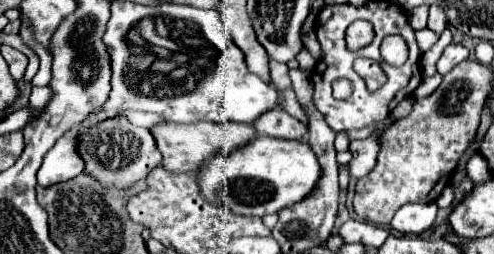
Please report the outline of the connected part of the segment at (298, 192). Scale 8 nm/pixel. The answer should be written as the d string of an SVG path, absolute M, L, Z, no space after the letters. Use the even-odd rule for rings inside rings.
M258 136L254 142L230 152L216 154L200 166L198 184L210 202L218 202L236 214L266 216L276 214L312 194L320 180L320 164L308 142ZM216 186L220 192L216 194Z

